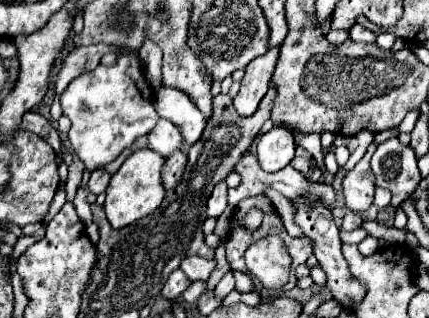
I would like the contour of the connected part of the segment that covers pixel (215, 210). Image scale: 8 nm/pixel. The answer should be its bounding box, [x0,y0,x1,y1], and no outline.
[207,182,227,216]

